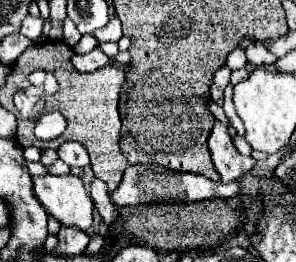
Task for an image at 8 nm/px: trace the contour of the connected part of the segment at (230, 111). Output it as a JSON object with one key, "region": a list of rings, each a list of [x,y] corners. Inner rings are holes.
{"region":[[[231,84],[225,88],[225,104],[223,104],[223,110],[225,110],[225,114],[227,114],[227,118],[229,118],[229,122],[235,126],[235,130],[237,130],[237,134],[245,134],[245,128],[243,128],[243,122],[237,118],[237,114],[235,114],[235,108],[233,108],[233,100],[231,100]]]}

